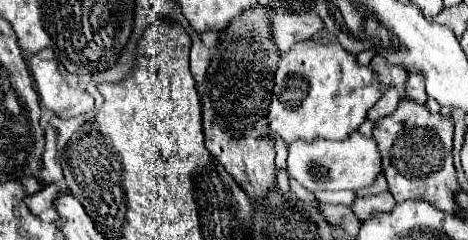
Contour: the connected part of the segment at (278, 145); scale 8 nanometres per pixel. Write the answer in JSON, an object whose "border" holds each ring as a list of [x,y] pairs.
{"border":[[[273,135],[275,137],[275,151],[276,151],[276,158],[275,158],[275,165],[277,169],[287,169],[286,159],[288,156],[288,145],[281,139],[280,137]]]}

